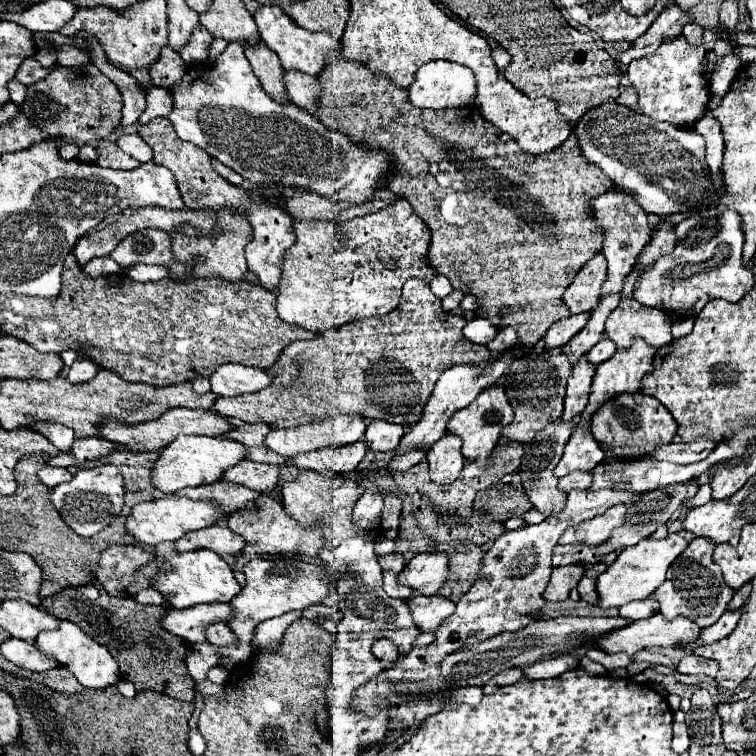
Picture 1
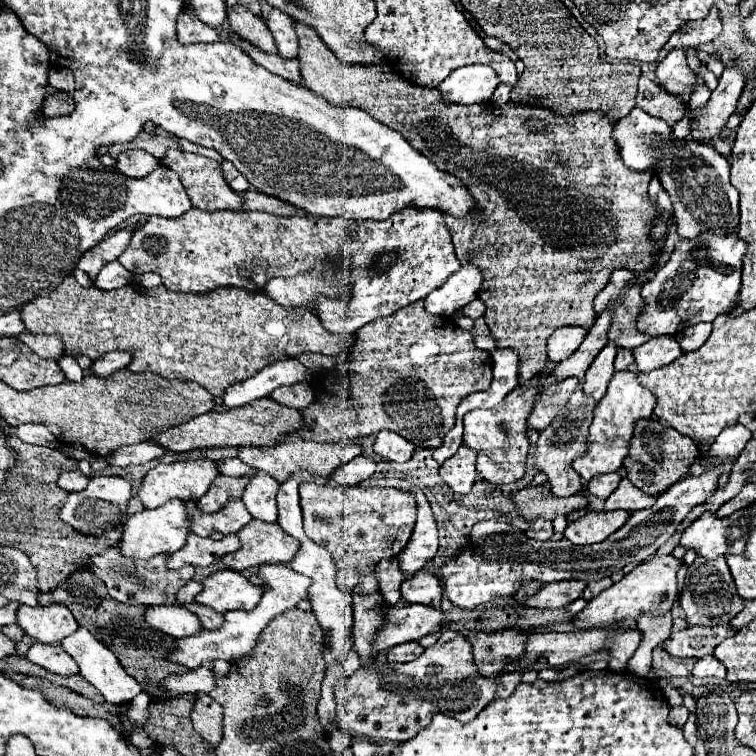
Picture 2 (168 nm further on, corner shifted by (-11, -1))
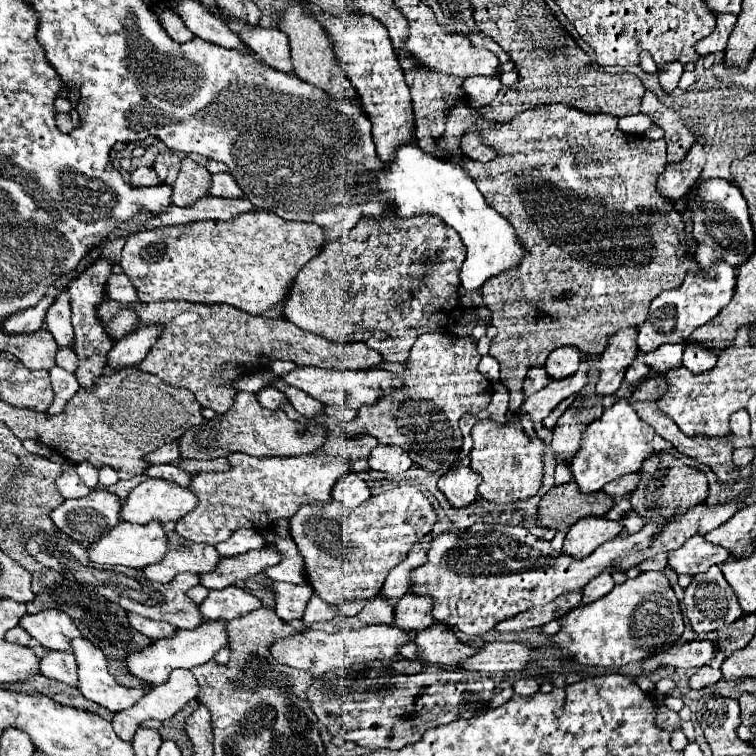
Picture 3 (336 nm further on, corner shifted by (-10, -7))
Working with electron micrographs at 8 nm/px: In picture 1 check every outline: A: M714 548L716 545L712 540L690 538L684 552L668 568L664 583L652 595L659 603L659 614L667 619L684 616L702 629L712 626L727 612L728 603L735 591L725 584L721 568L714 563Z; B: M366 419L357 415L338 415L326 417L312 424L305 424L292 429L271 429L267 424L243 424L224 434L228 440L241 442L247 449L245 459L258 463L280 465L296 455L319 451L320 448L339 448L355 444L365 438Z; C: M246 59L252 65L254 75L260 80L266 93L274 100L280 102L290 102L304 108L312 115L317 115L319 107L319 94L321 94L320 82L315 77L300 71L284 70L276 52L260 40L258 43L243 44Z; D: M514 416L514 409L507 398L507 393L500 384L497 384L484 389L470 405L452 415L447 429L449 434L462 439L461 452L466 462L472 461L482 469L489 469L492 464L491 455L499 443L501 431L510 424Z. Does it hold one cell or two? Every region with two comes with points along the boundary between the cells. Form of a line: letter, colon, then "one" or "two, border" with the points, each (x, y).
A: one
B: two, border (270, 428), (263, 439), (263, 445), (285, 460)
C: two, border (284, 70), (281, 75), (281, 81), (288, 100)
D: one

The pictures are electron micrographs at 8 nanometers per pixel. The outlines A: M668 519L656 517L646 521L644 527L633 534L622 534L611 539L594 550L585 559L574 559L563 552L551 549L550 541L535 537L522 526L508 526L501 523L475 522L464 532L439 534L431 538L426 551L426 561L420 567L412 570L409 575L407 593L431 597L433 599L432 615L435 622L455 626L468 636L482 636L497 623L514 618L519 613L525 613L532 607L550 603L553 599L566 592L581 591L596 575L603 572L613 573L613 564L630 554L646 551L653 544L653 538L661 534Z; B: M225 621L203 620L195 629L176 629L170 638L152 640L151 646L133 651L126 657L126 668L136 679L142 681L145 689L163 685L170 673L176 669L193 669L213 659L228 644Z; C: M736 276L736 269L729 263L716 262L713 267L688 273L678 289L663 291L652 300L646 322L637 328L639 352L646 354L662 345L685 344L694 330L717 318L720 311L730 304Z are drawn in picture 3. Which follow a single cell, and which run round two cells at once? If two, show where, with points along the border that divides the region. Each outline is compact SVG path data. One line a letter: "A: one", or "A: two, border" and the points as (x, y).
A: one
B: one
C: one

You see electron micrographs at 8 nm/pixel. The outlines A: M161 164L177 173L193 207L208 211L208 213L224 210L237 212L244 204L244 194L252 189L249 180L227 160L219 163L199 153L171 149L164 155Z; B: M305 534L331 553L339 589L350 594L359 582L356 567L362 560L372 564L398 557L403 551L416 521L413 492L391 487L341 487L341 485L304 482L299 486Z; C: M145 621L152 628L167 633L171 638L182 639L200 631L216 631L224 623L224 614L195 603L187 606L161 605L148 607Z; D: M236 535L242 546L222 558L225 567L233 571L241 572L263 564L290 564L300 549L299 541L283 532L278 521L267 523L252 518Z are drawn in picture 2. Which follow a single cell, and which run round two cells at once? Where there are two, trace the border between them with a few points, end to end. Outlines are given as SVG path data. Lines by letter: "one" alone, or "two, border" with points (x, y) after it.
A: two, border (221, 163), (221, 172), (226, 182), (234, 190), (243, 194)
B: one
C: two, border (185, 608), (188, 608), (198, 617), (203, 630)
D: one

